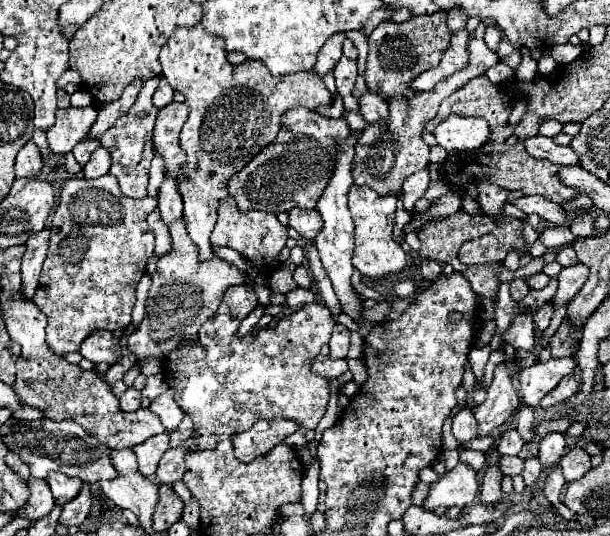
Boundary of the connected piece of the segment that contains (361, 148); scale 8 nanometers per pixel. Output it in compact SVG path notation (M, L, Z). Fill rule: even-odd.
M483 22L477 26L477 30L469 36L469 66L447 80L441 80L433 90L417 94L411 102L405 98L393 98L389 104L389 122L377 122L369 124L357 144L355 144L355 158L353 158L353 178L355 186L371 186L377 194L401 194L403 180L419 170L425 170L429 166L429 146L423 142L421 134L425 130L425 124L435 118L439 104L443 98L451 96L459 86L469 82L475 76L483 76L491 66L499 62L499 56L491 52L483 42Z

